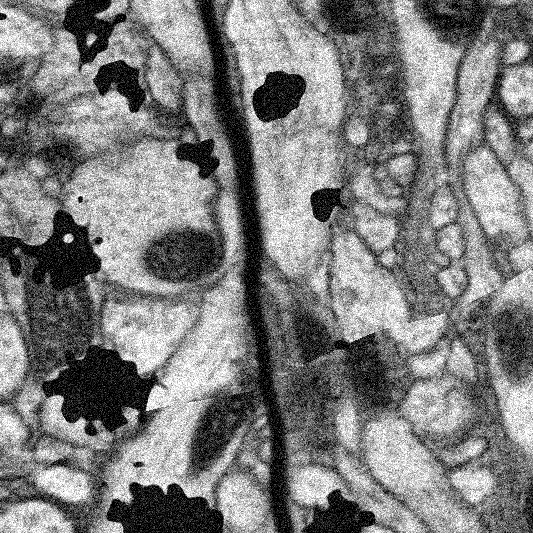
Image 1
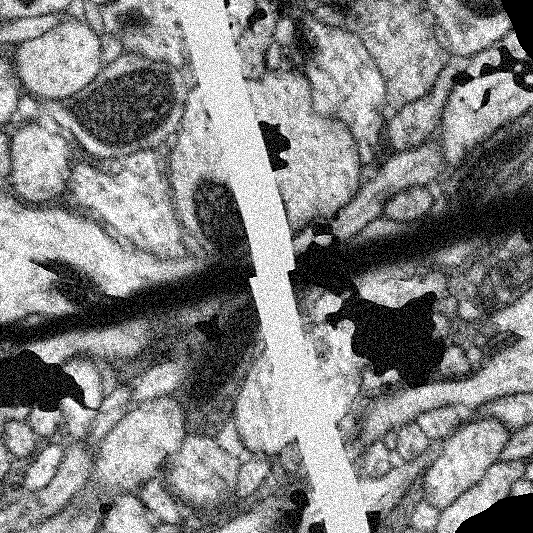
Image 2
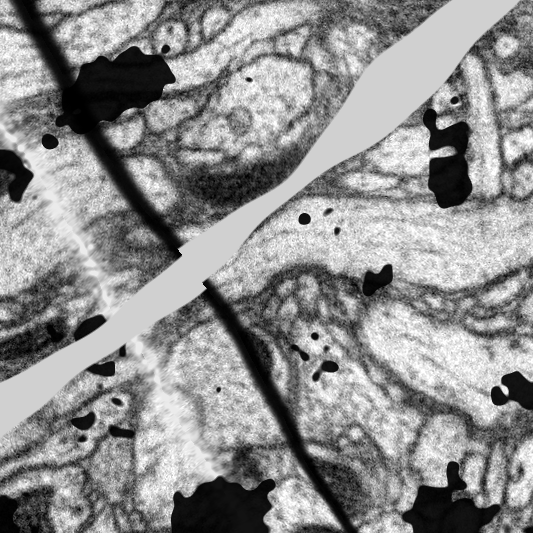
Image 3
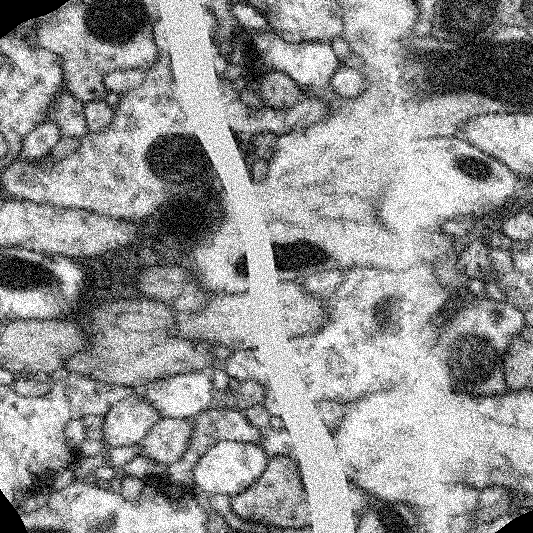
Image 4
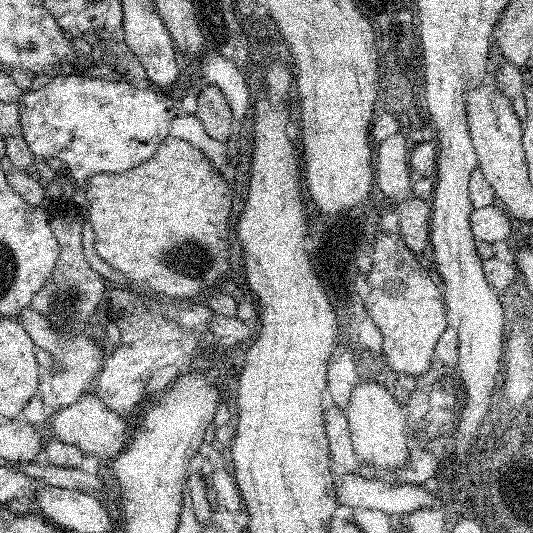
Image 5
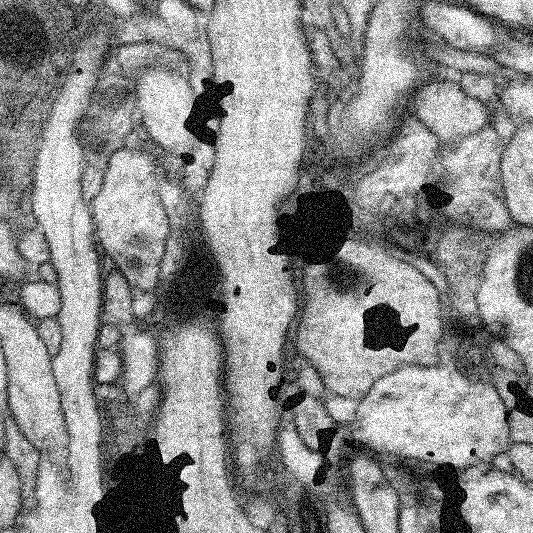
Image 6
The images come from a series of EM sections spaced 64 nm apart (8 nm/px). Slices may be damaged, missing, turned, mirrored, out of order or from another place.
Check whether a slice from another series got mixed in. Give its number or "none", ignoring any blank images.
4

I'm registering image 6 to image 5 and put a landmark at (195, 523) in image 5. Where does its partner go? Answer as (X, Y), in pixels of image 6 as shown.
(350, 14)

